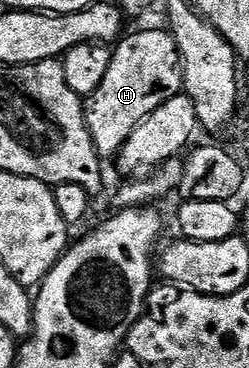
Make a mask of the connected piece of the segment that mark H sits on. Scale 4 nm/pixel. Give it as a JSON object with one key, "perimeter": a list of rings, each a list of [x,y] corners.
{"perimeter":[[[167,28],[130,33],[112,49],[106,79],[84,101],[84,122],[97,153],[104,159],[115,158],[138,125],[184,88],[178,47]]]}

